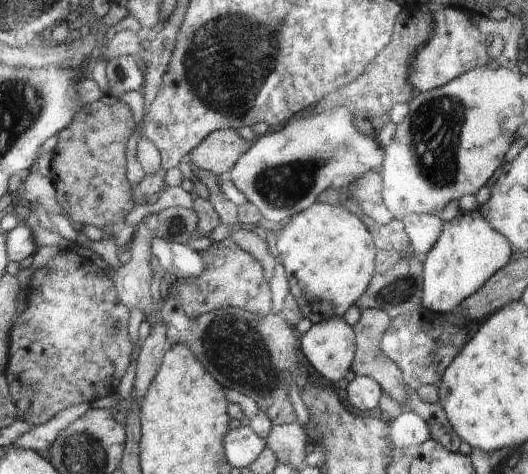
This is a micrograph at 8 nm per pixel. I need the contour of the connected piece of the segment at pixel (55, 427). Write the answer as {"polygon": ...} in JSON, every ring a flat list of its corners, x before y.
{"polygon":[[88,402,69,407,60,412,52,421,35,427,30,433,23,436,17,445,23,445,25,448,36,451,51,450,59,440,59,436,65,434,69,426,77,422,81,416,85,416,91,408,91,403]]}

